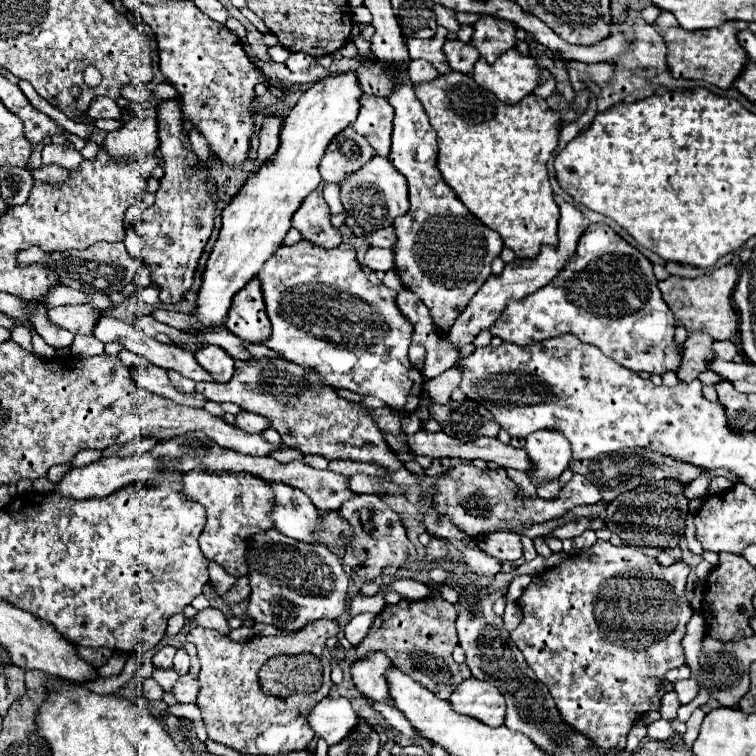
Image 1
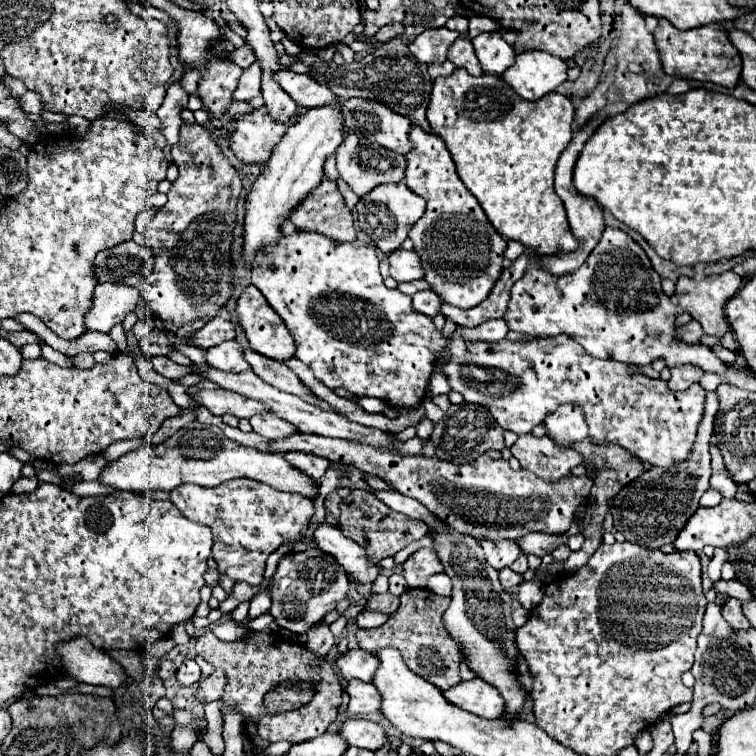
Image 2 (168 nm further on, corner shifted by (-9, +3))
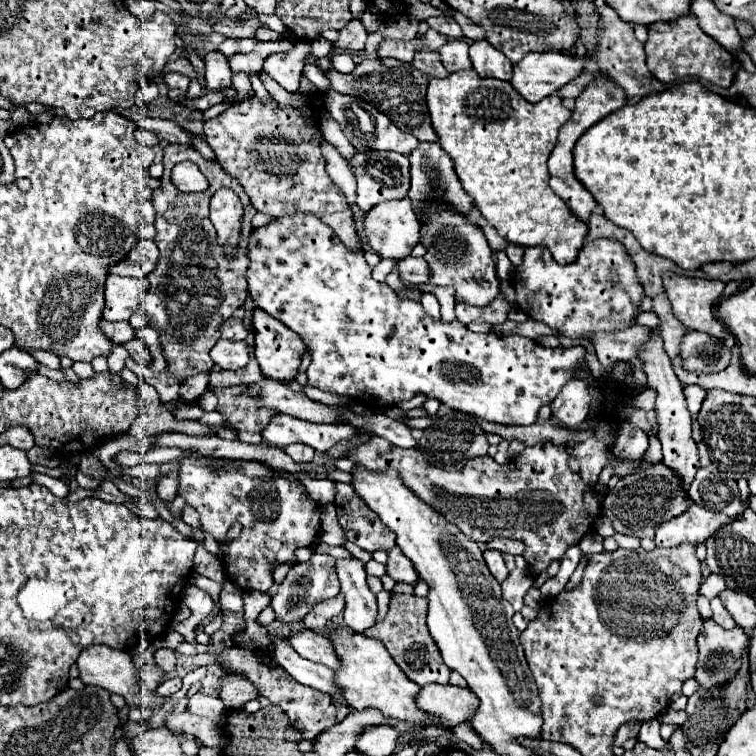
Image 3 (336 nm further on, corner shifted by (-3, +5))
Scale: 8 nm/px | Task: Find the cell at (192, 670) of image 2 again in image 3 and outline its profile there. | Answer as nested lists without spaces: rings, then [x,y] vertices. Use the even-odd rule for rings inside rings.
[[[171,677],[171,679],[165,679],[159,689],[157,689],[157,695],[163,695],[163,697],[169,697],[173,693],[177,693],[181,689],[181,677]]]

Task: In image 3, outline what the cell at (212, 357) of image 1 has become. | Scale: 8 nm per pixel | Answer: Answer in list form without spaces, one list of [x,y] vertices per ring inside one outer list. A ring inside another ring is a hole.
[[[219,339],[211,349],[211,359],[221,369],[237,371],[249,363],[249,347],[245,341]]]

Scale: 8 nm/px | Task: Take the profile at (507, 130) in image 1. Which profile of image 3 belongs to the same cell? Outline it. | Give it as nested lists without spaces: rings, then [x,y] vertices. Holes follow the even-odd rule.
[[[471,69],[449,73],[445,79],[431,79],[427,89],[427,107],[439,145],[451,155],[463,189],[473,195],[475,207],[497,229],[497,233],[505,241],[521,247],[543,245],[551,251],[557,263],[571,263],[583,245],[587,225],[583,225],[583,221],[569,211],[565,201],[551,191],[547,171],[547,159],[555,147],[557,131],[567,119],[571,119],[571,111],[563,105],[561,97],[549,95],[533,105],[525,101],[509,81],[481,79],[481,75],[475,75]]]

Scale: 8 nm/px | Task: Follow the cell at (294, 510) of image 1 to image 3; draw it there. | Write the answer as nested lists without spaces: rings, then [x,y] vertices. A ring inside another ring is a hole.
[[[337,559],[335,571],[341,581],[341,593],[345,595],[345,623],[355,631],[363,633],[375,625],[377,601],[367,587],[367,573],[361,559]]]

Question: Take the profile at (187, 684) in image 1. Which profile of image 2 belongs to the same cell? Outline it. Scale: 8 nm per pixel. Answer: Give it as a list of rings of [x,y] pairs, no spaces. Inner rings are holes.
[[[217,669],[211,677],[207,677],[201,685],[199,685],[199,699],[203,703],[209,703],[209,701],[217,701],[223,697],[223,691],[225,691],[225,685],[227,685],[227,677],[221,669]]]

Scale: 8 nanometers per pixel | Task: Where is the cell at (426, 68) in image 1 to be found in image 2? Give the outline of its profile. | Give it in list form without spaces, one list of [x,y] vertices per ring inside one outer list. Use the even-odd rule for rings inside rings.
[[[445,61],[445,63],[433,63],[429,65],[429,75],[435,79],[435,77],[443,77],[443,75],[449,75],[455,71],[455,65],[451,61]]]

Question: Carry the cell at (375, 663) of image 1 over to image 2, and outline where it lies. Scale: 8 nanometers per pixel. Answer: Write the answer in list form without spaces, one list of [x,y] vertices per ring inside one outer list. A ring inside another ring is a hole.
[[[349,649],[337,657],[335,667],[345,681],[351,679],[371,681],[373,671],[377,669],[377,657],[373,657],[373,653],[363,649]]]

